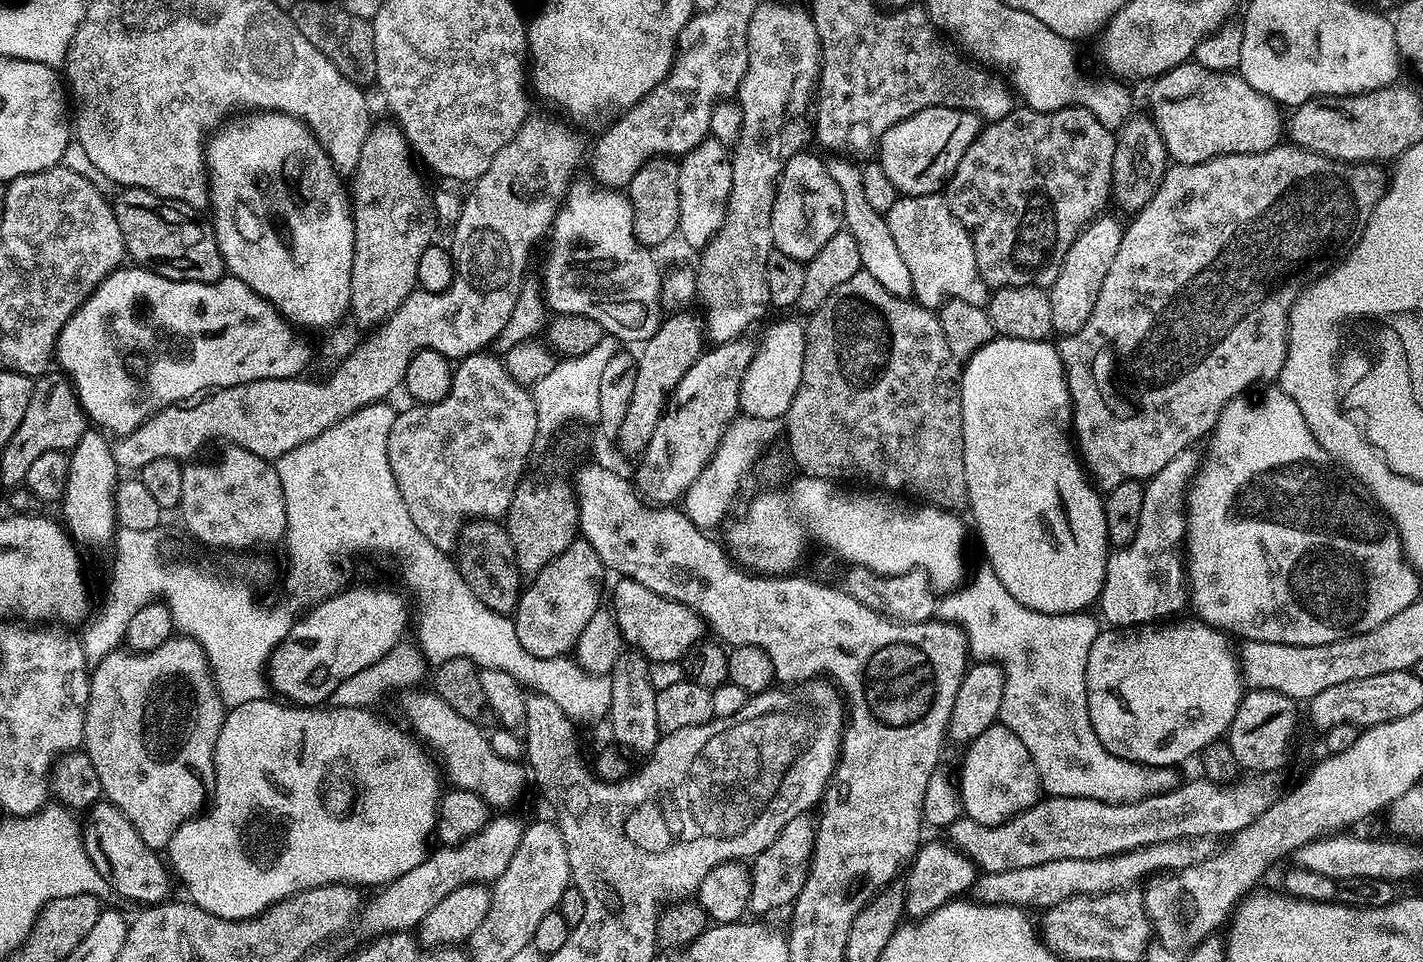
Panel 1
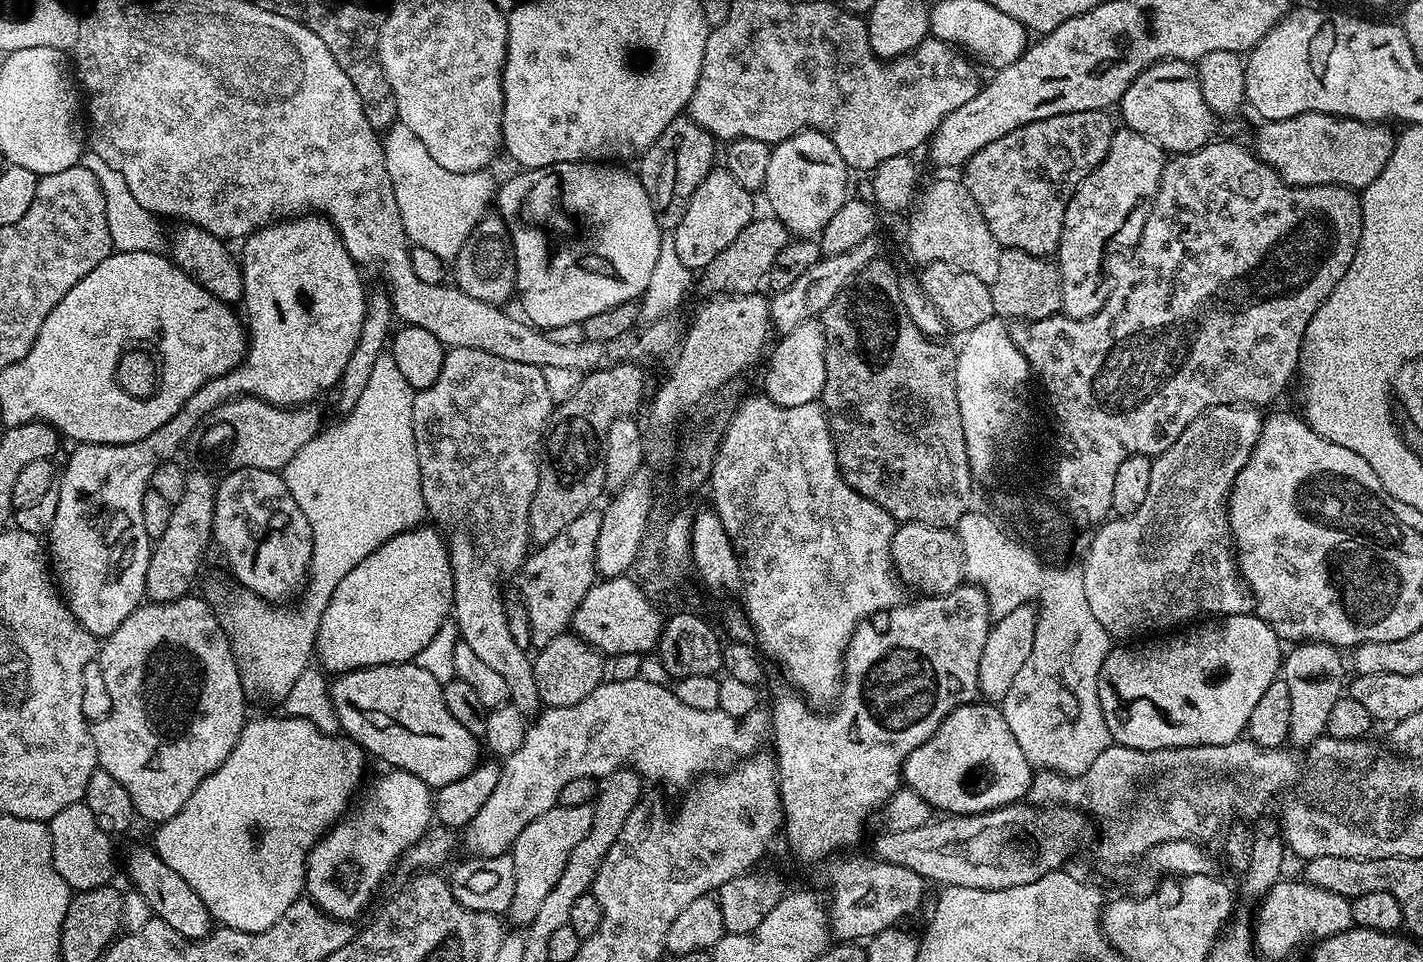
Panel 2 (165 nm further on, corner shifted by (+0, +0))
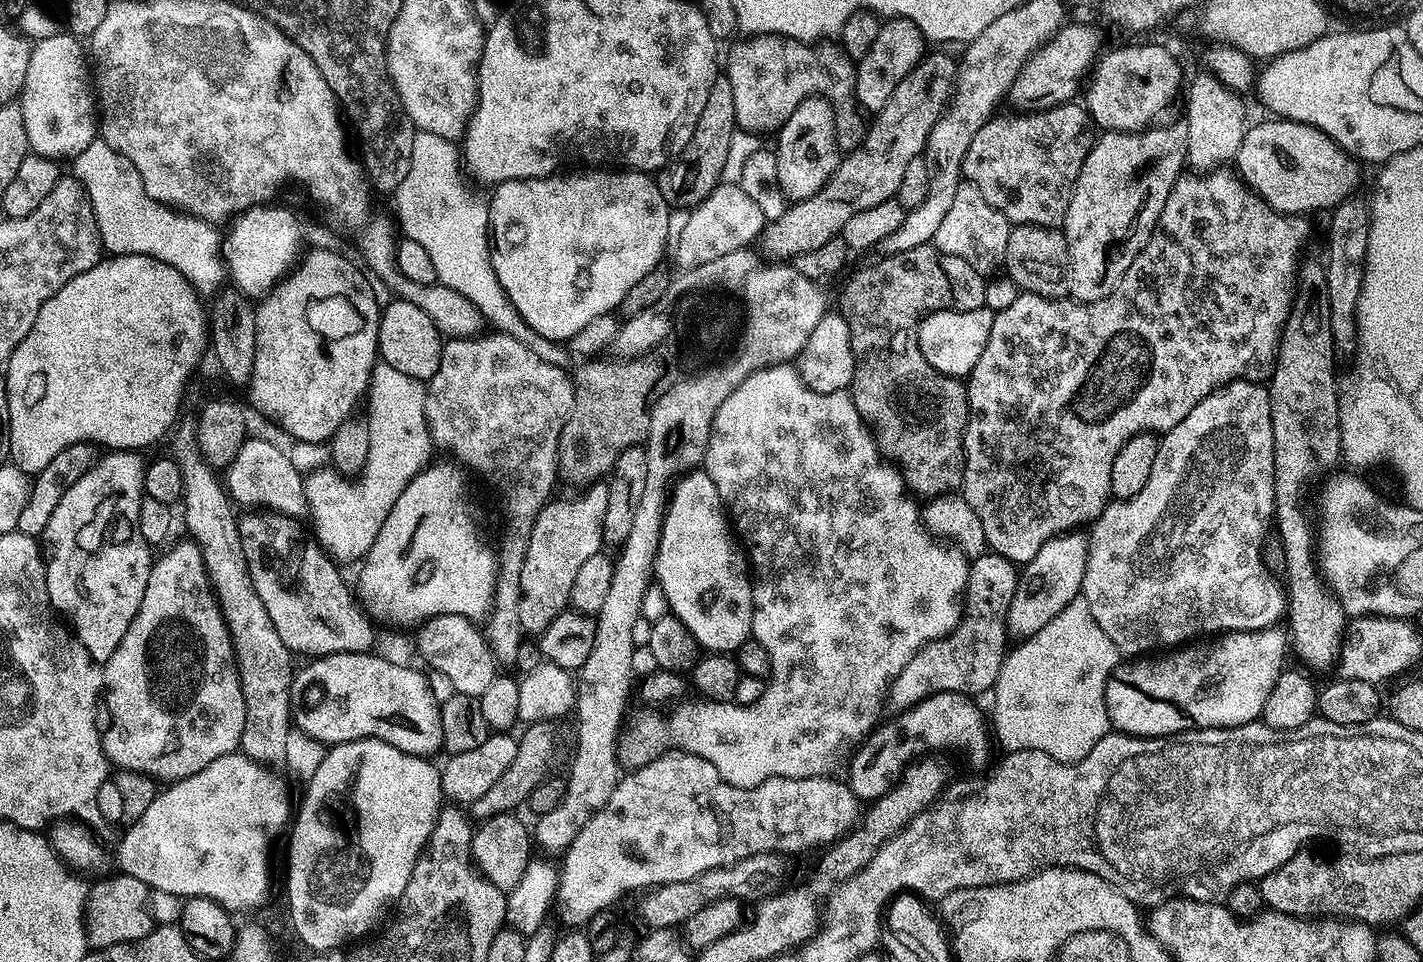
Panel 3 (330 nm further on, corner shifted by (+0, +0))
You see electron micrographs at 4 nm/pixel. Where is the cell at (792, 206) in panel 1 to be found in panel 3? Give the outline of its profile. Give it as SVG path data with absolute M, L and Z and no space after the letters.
M823 96L806 98L794 114L790 114L788 121L780 125L778 135L780 141L774 145L774 151L778 158L778 180L785 196L795 202L818 194L842 159L840 142L836 139L836 111L831 99Z

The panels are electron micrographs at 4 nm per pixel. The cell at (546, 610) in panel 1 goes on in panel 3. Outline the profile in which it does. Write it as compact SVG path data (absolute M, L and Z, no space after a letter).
M592 482L587 485L585 492L577 496L568 496L565 500L553 498L544 505L534 522L534 530L530 530L530 546L526 546L526 558L522 562L522 576L520 578L520 601L518 602L518 622L521 633L539 634L558 618L560 612L569 607L570 586L574 586L574 578L586 558L602 551L602 518L606 518L607 483Z

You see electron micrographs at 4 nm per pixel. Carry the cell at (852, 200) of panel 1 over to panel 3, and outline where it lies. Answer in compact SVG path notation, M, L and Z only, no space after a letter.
M985 306L978 310L965 312L929 312L920 321L918 330L918 346L922 350L922 358L947 376L966 378L974 370L978 358L982 358L982 350L986 350L986 342L990 342L990 329L994 326L996 312Z

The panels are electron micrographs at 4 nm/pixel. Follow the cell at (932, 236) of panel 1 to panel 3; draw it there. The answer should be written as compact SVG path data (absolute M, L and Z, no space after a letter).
M961 179L958 194L954 194L954 202L942 218L935 238L935 246L946 254L954 254L954 258L962 258L974 266L981 274L989 274L1004 263L1006 242L1010 242L1013 225L986 198L982 198L982 190L973 180Z

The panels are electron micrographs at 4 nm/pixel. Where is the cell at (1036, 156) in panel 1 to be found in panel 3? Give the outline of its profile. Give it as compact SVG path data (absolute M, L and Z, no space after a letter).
M1080 102L1020 111L1024 112L1012 112L1009 116L997 114L986 122L986 126L982 126L982 130L978 130L978 134L974 134L970 150L966 150L964 176L973 180L978 190L982 190L982 198L986 198L986 202L990 202L990 206L998 209L1013 225L1037 224L1060 228L1080 176L1082 162L1086 162L1086 154L1090 154L1092 145L1096 143L1097 129L1087 107Z

